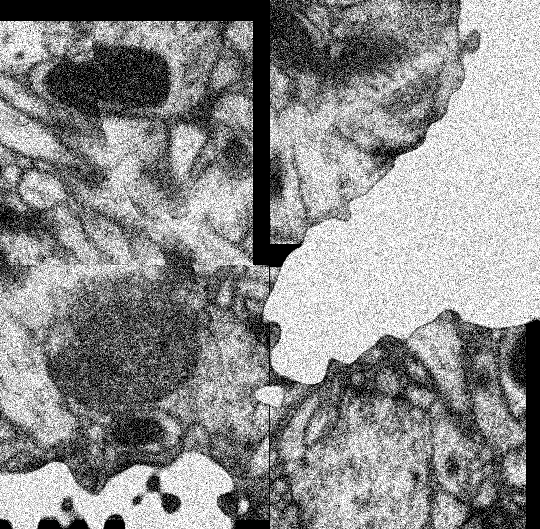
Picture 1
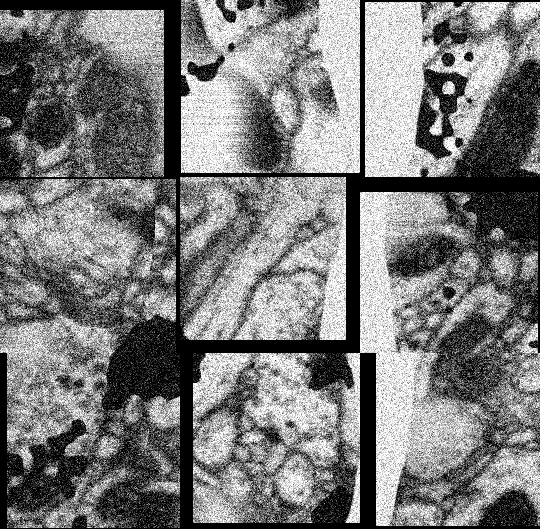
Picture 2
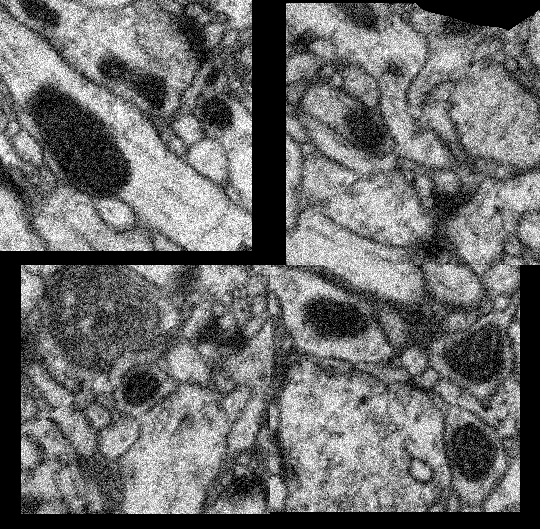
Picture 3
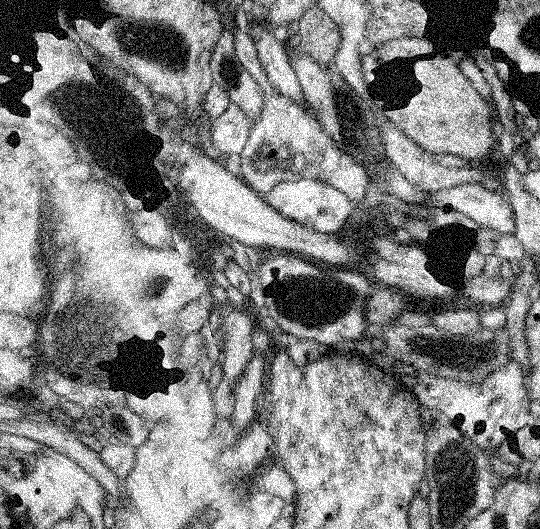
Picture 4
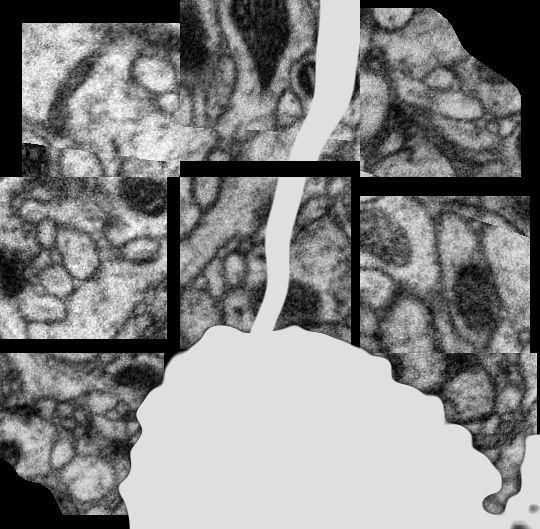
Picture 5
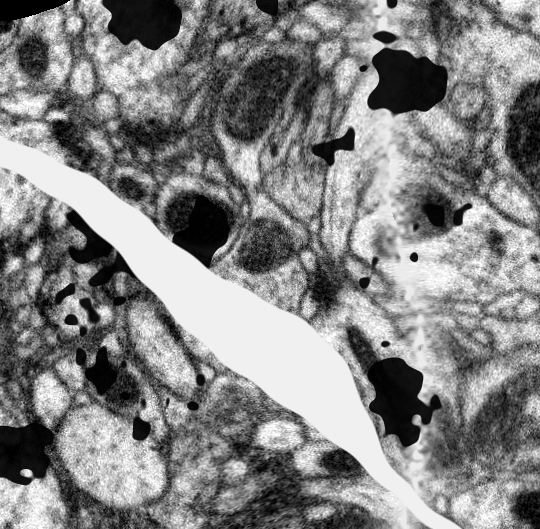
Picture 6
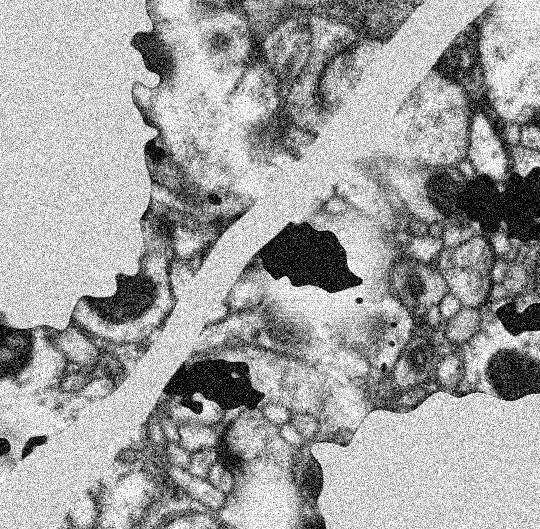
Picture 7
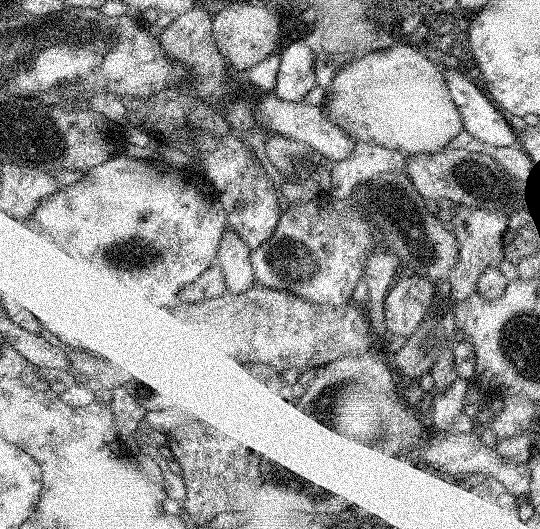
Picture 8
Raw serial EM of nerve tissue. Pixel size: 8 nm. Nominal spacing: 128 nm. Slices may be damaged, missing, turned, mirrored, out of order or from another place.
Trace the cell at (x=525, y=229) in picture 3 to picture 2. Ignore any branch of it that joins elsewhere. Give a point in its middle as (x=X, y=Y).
(x=295, y=480)

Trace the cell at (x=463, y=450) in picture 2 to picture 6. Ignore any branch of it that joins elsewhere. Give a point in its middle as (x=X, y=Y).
(x=117, y=462)

